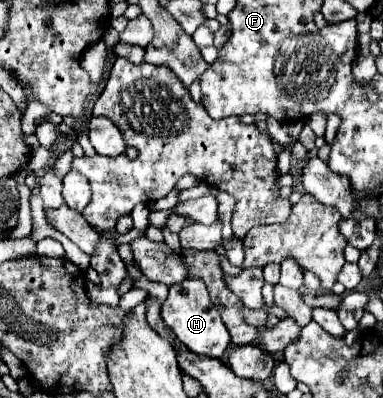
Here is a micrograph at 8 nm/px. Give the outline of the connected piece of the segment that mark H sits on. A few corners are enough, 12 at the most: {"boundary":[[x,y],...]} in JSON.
{"boundary":[[206,284],[170,286],[162,318],[200,356],[230,344]]}

